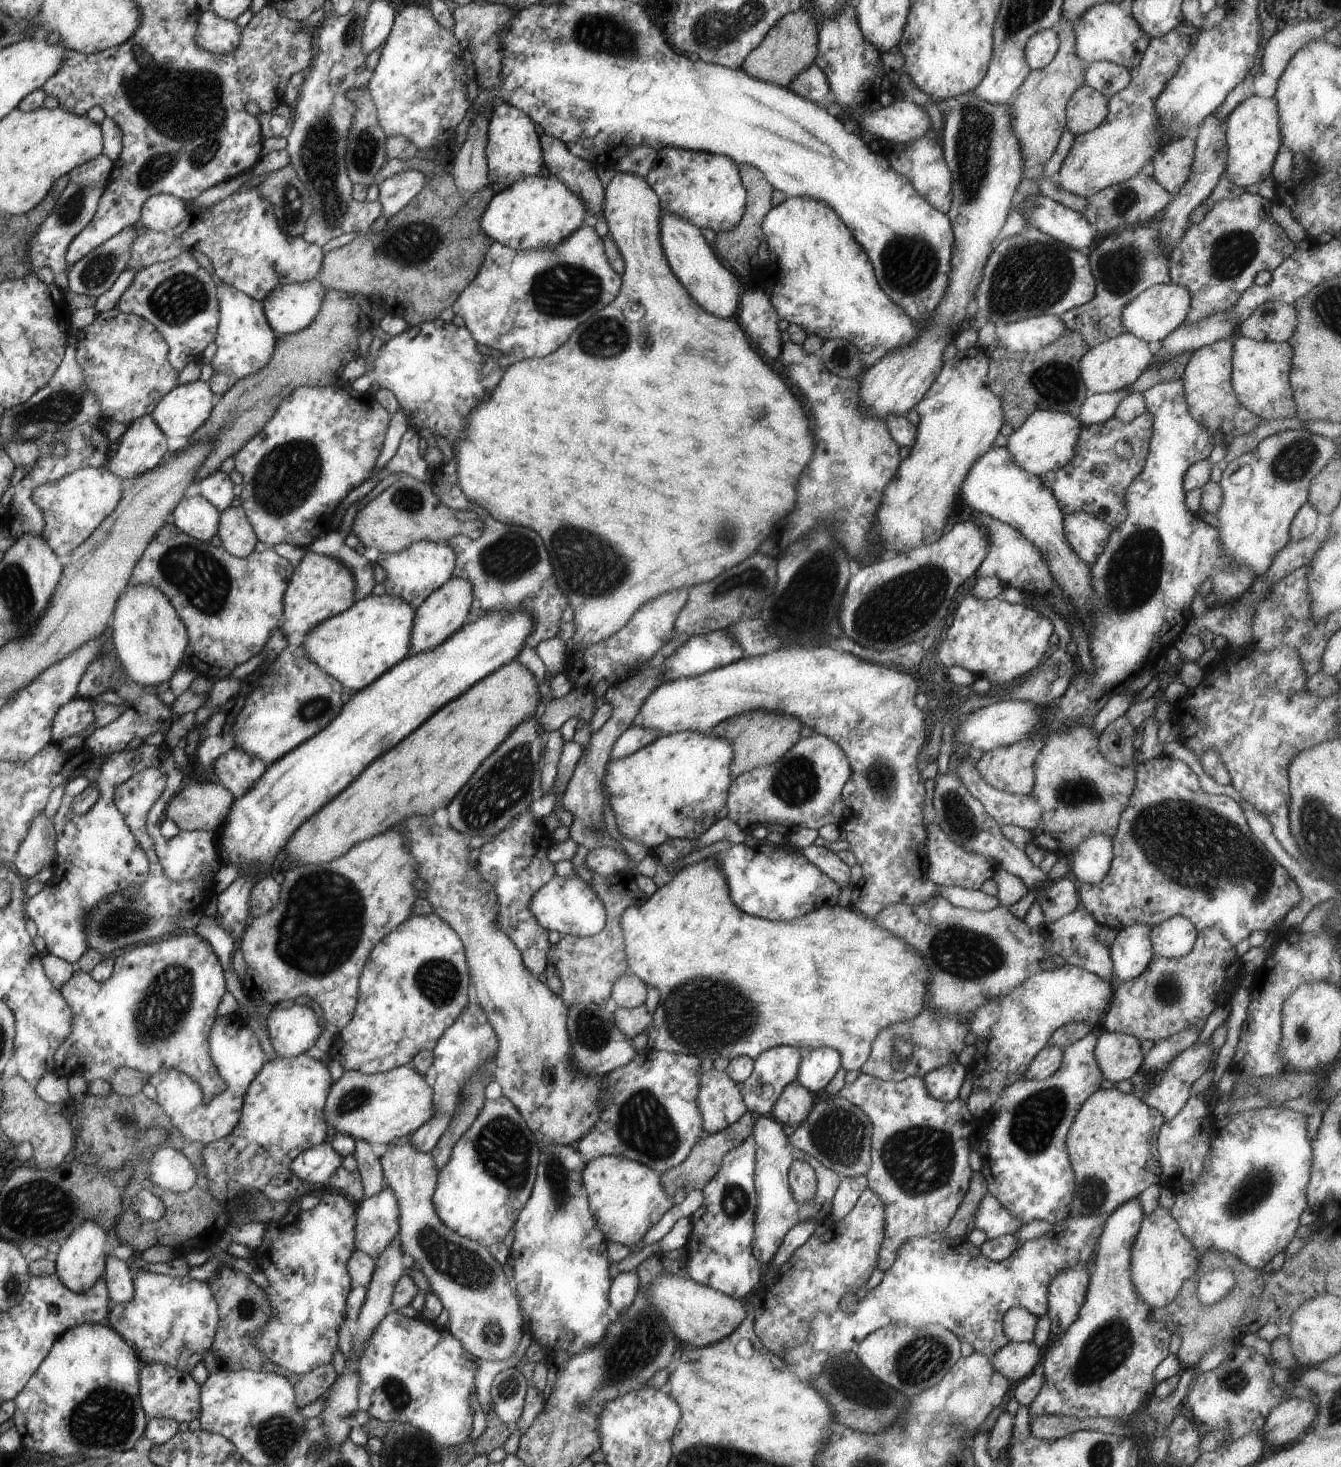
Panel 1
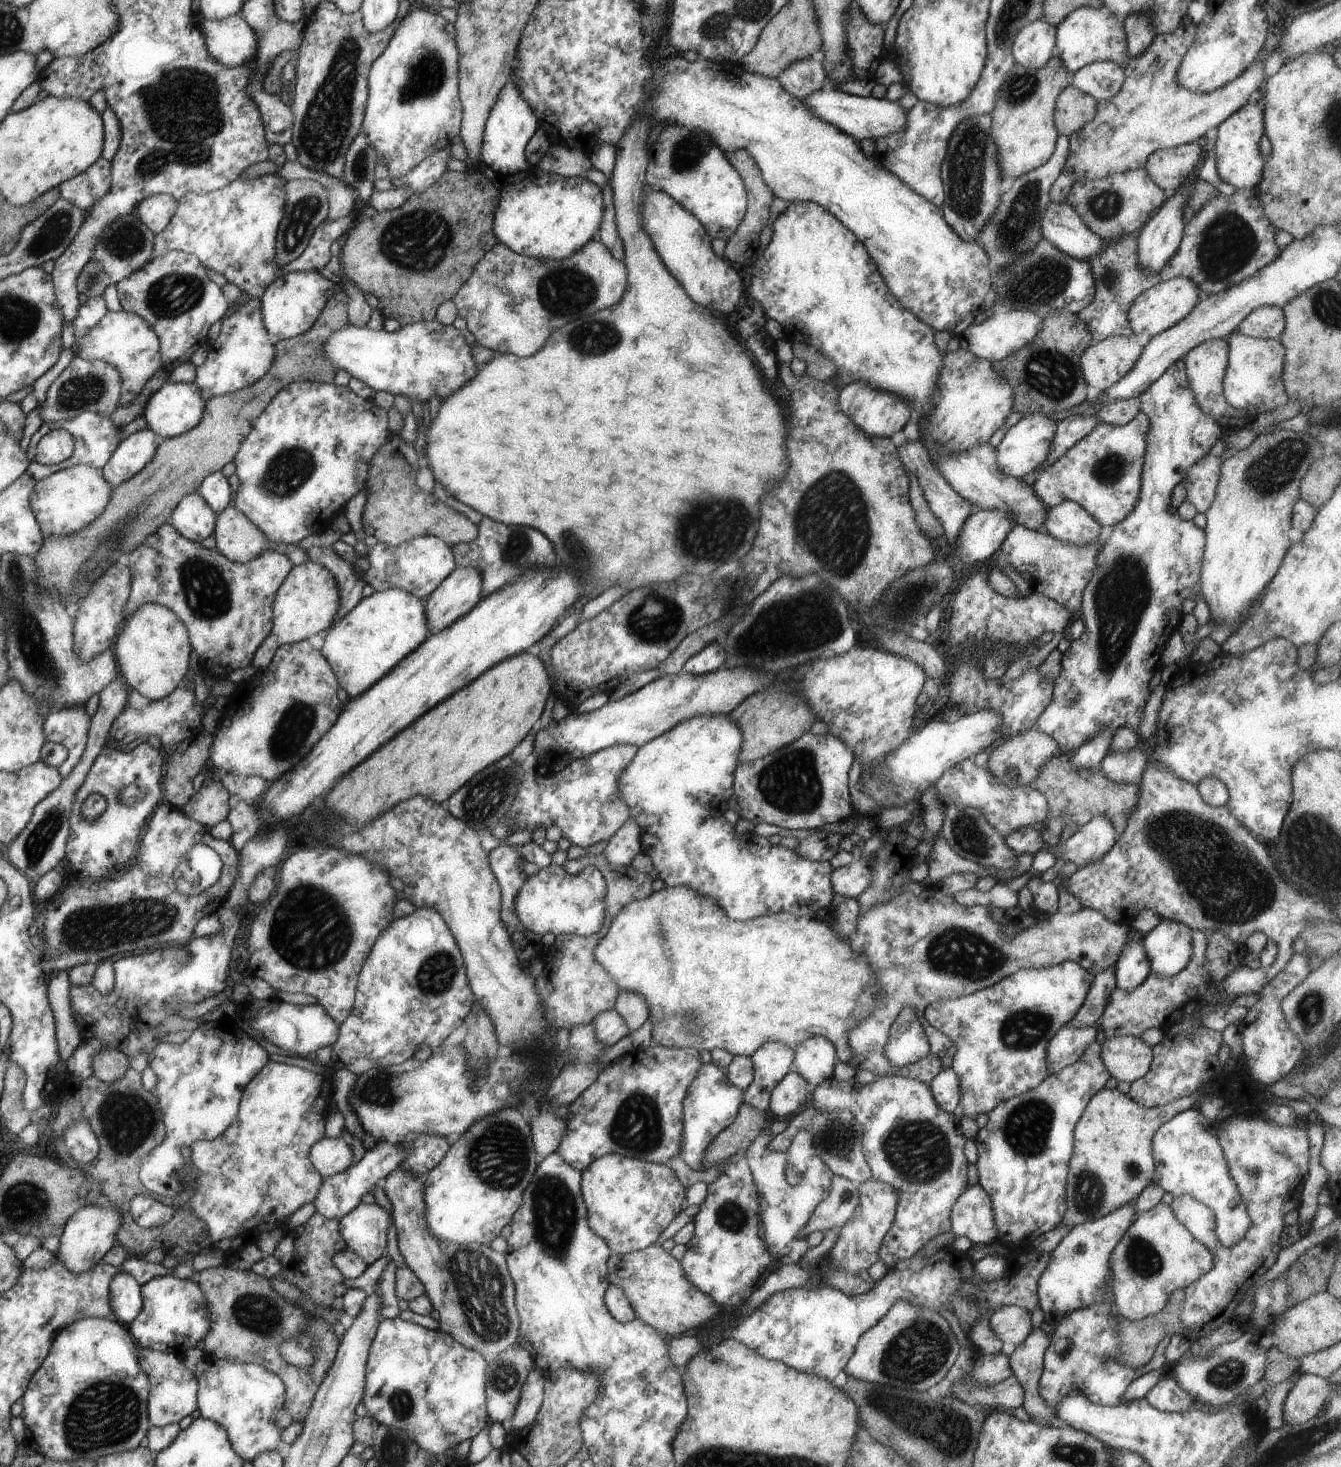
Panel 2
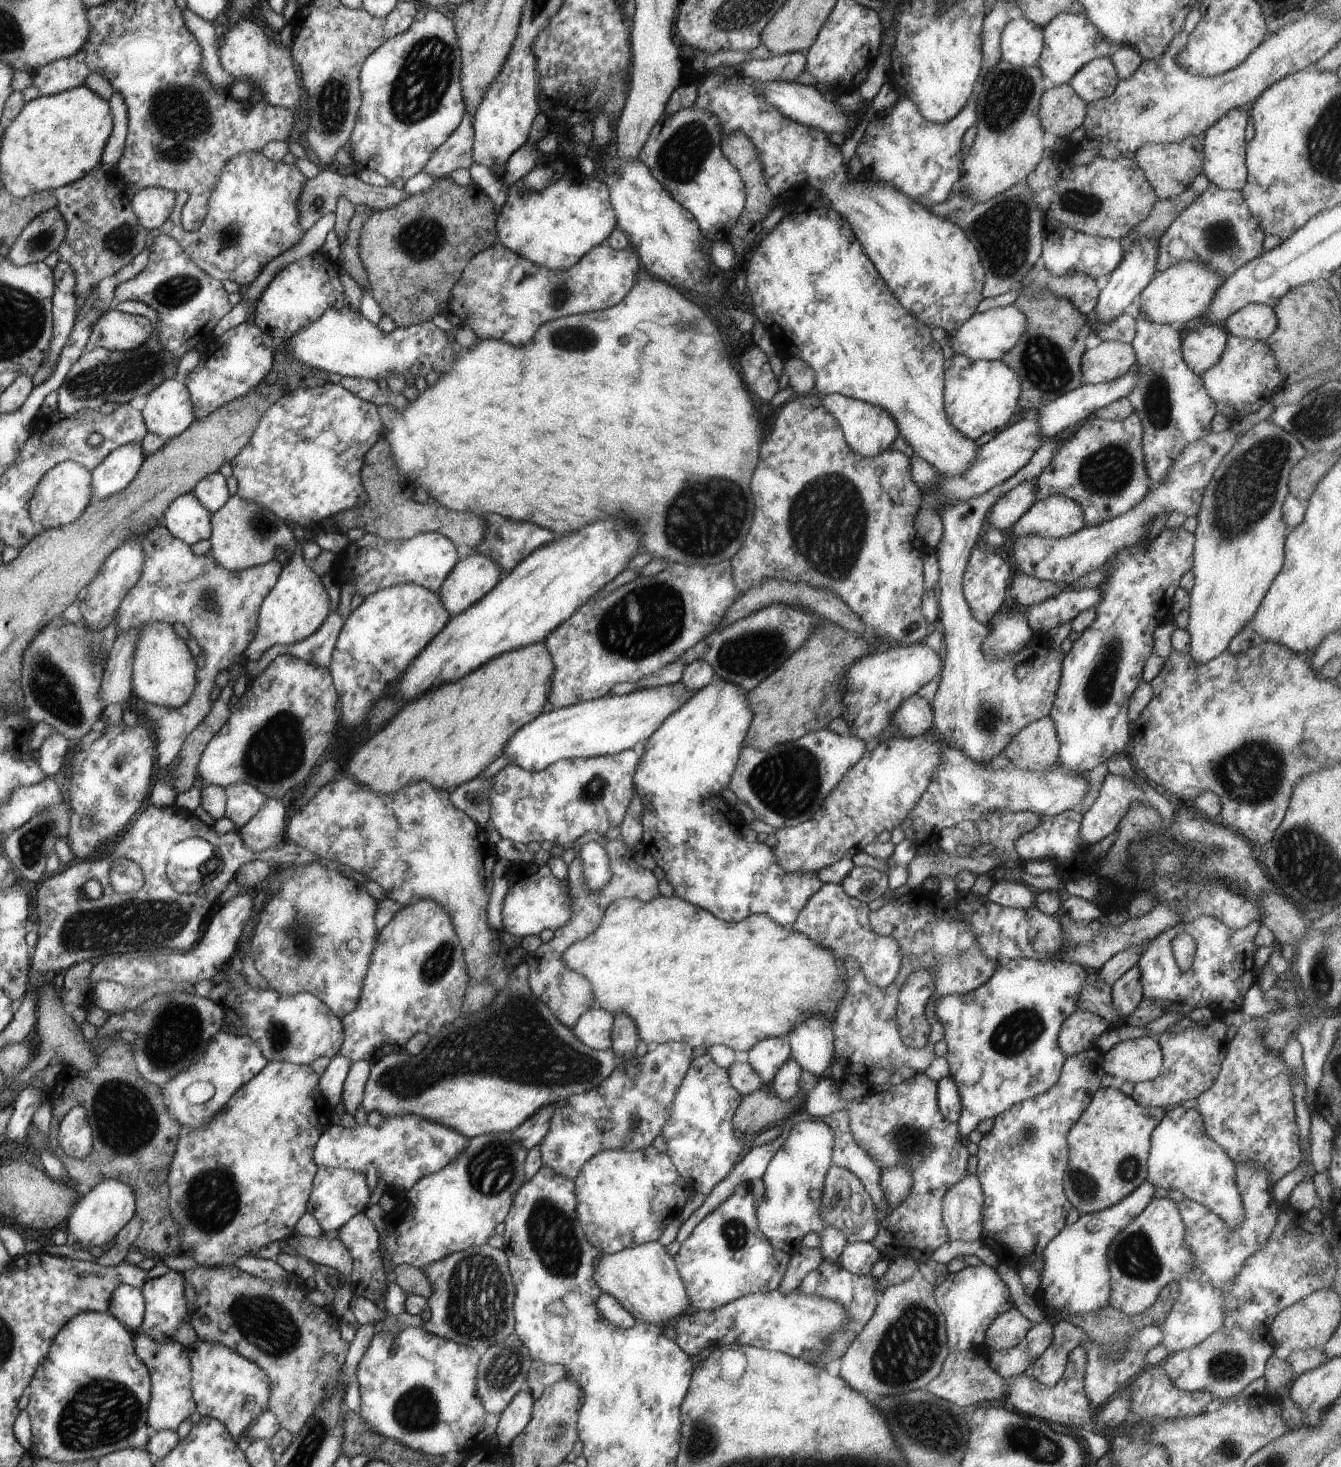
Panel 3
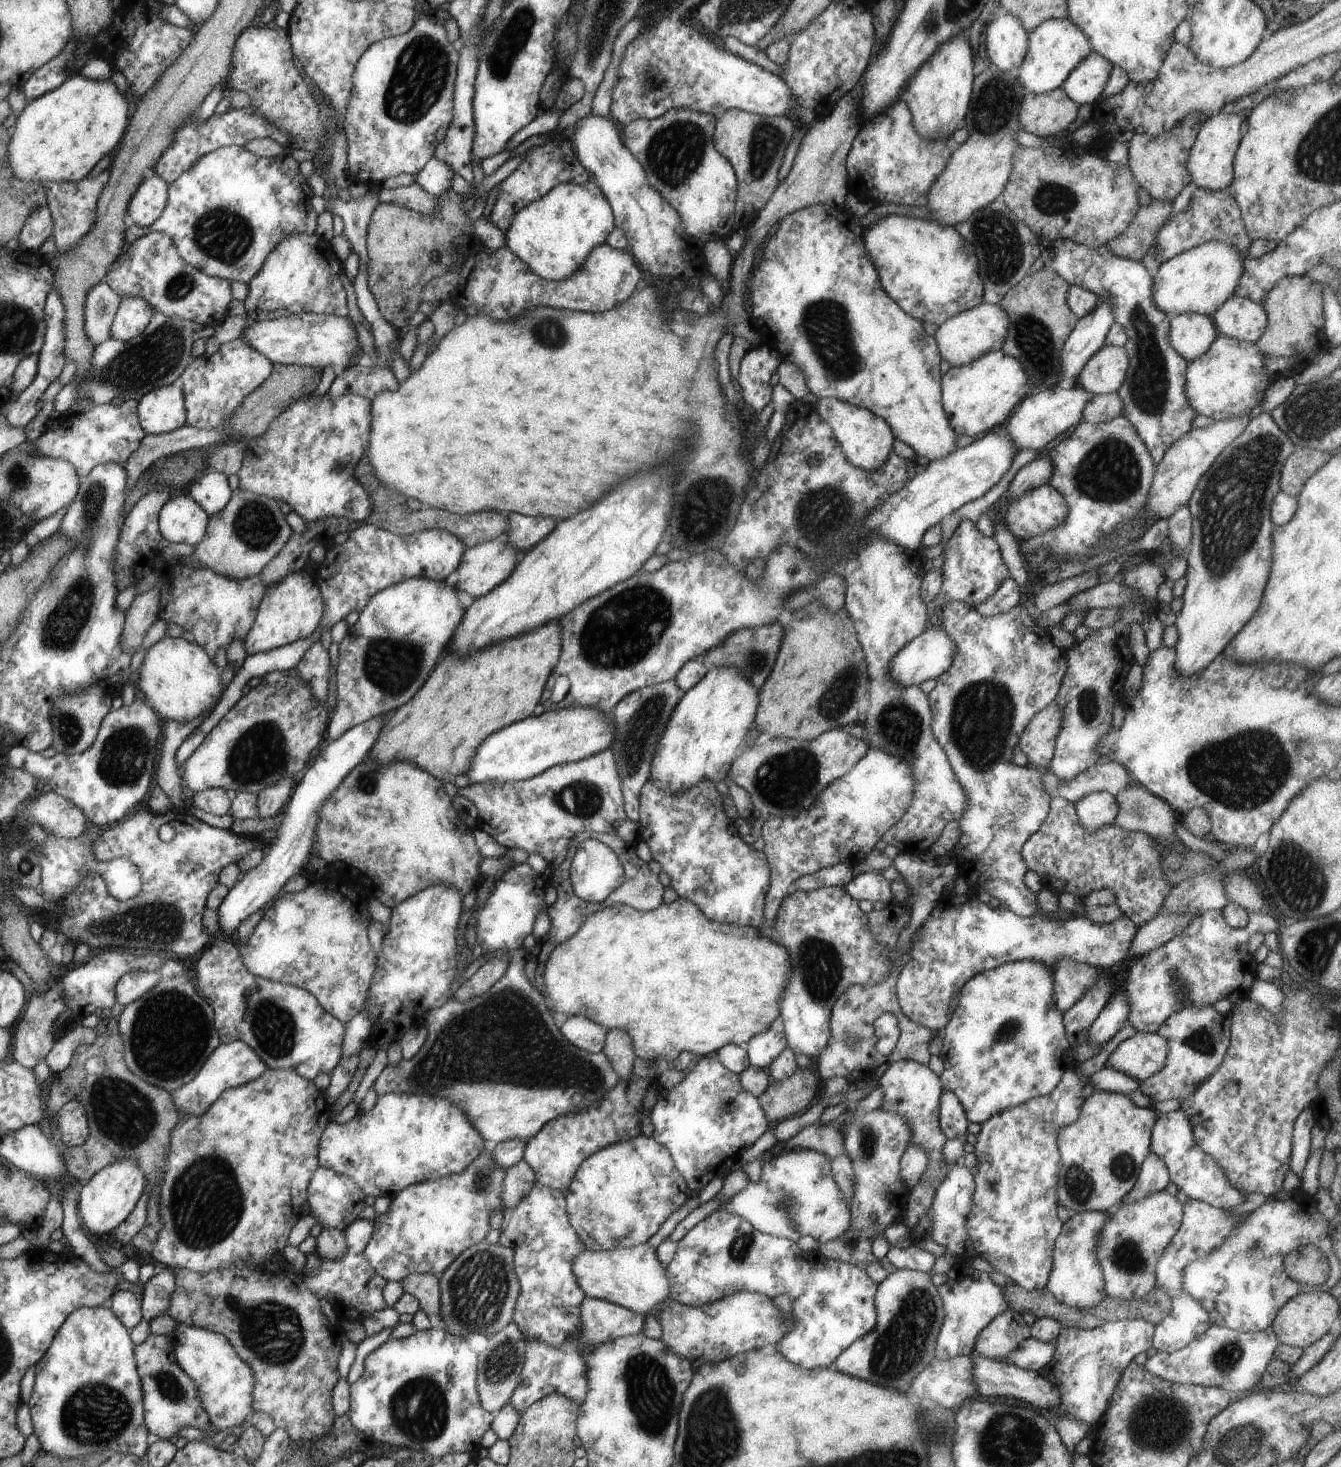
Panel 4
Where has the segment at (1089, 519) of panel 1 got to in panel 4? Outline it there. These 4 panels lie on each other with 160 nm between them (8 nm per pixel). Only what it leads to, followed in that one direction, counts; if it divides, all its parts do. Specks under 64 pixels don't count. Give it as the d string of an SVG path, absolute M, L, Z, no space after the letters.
M1046 484L1008 503L1004 518L1010 532L1023 542L1058 528L1064 524L1068 513L1066 499Z

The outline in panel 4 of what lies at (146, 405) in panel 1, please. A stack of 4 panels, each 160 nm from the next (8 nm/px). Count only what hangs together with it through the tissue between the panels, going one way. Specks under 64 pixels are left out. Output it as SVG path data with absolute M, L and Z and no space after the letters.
M124 297L115 314L111 326L111 338L128 342L144 332L155 316L156 310L144 299Z

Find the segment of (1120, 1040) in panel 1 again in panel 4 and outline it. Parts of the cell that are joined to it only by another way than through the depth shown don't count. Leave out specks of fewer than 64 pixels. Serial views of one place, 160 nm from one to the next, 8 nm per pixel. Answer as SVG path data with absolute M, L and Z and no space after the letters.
M1138 1031L1122 1041L1108 1056L1105 1064L1141 1083L1163 1069L1167 1052L1167 1040L1157 1032Z

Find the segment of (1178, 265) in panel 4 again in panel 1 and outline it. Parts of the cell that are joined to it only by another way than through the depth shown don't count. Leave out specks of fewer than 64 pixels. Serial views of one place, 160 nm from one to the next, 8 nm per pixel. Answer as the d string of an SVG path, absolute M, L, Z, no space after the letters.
M1172 282L1151 286L1123 308L1123 332L1133 334L1151 345L1158 344L1183 324L1190 307L1191 294L1187 288Z

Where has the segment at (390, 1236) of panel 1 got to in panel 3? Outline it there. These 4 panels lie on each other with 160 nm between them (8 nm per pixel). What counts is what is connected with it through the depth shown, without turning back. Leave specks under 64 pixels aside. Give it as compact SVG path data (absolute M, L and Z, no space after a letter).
M366 1212L355 1214L346 1224L342 1225L335 1233L349 1251L354 1259L353 1271L350 1277L351 1287L354 1295L362 1295L377 1304L377 1300L384 1295L383 1284L386 1283L388 1276L384 1272L384 1256L380 1250L380 1237L374 1227L372 1220L366 1216Z

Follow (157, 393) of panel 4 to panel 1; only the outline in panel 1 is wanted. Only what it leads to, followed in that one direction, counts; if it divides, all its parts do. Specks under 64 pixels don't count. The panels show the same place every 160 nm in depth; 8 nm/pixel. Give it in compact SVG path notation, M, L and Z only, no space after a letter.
M200 379L191 383L180 384L156 405L151 415L163 430L163 433L167 435L167 438L186 436L186 438L190 439L204 426L213 412L212 398L214 398L215 394L212 394L213 390L210 390L210 387Z

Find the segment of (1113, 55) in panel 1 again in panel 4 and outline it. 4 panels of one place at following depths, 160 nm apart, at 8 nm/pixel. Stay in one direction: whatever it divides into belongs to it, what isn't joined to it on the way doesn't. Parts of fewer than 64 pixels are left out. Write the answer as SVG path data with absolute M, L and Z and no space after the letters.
M1050 19L1029 33L1027 57L1016 76L1027 92L1047 93L1060 88L1072 70L1092 52L1091 42L1074 21Z

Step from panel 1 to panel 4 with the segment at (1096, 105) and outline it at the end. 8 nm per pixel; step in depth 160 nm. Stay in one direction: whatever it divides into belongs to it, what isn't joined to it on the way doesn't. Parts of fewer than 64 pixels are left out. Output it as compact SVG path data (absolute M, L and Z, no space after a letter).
M1062 87L1047 93L1027 92L1020 103L1019 123L1022 129L1046 138L1068 130L1078 116L1078 109Z

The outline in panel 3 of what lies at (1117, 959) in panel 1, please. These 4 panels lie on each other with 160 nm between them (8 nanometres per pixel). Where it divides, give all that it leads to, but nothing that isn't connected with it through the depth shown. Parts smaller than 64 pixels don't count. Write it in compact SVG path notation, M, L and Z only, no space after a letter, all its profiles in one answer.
M1136 964L1111 986L1112 1000L1119 1013L1126 1018L1143 999L1140 967Z

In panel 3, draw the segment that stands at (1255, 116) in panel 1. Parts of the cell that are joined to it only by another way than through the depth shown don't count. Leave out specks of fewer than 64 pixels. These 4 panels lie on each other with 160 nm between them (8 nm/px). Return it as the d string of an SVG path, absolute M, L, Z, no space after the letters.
M1238 107L1237 109L1230 109L1202 134L1202 150L1205 156L1202 173L1211 180L1211 184L1215 184L1221 189L1240 191L1247 183L1249 172L1245 155L1247 143L1244 139L1246 126L1248 126L1248 114L1244 109L1240 110Z

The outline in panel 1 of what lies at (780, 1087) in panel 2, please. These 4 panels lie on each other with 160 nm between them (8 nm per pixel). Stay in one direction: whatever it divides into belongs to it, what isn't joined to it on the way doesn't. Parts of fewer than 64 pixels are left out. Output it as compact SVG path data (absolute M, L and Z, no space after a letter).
M797 1080L791 1082L776 1100L772 1118L782 1126L800 1126L811 1113L818 1097L804 1088Z

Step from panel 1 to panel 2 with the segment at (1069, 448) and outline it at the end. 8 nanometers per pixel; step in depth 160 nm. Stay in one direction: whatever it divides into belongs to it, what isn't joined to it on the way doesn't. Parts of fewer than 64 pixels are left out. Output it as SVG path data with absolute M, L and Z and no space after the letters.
M1042 413L1024 415L1017 424L1014 424L1006 432L1002 442L995 447L1000 468L1006 474L1021 479L1027 474L1034 473L1047 460L1048 453L1051 452L1058 423L1049 415Z

